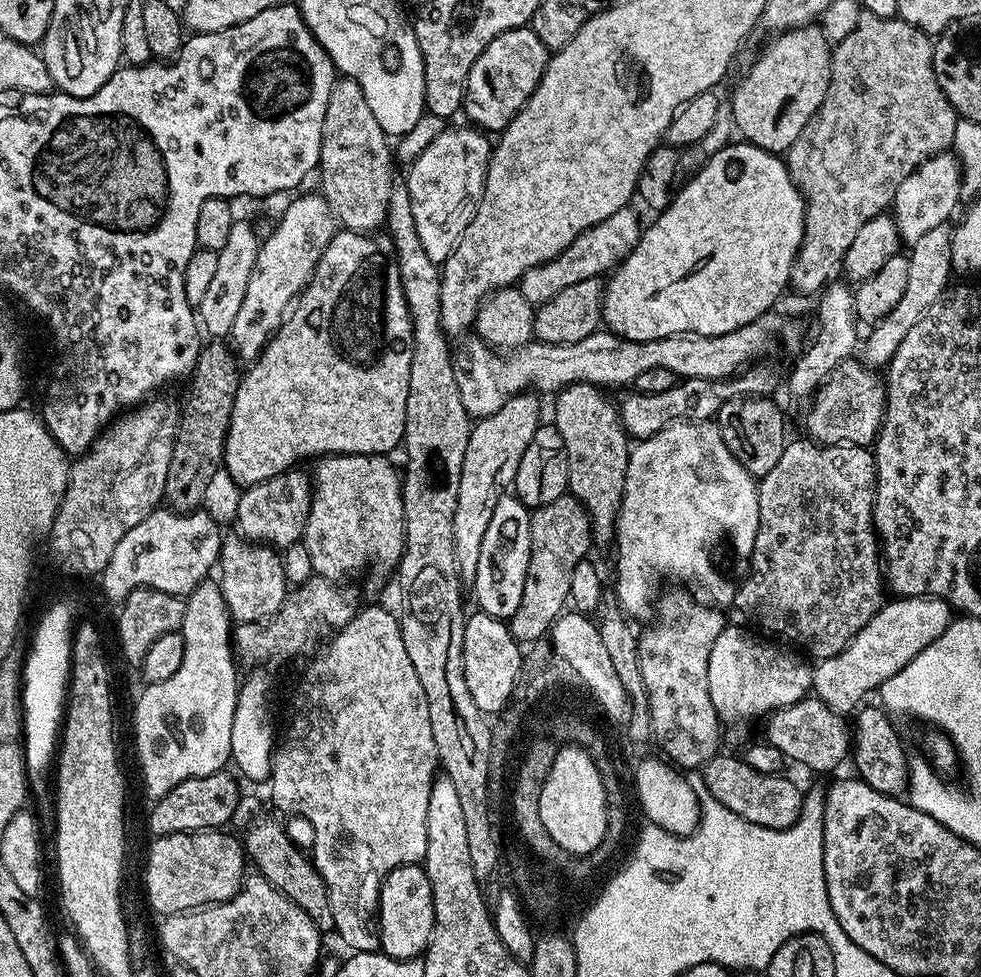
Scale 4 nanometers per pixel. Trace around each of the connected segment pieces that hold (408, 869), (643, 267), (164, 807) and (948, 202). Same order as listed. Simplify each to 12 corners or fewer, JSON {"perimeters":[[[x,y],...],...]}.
{"perimeters":[[[403,864],[384,879],[379,951],[415,960],[434,926],[430,878]],[[727,144],[607,277],[623,340],[773,311],[804,233],[777,153]],[[221,770],[178,782],[149,810],[160,837],[231,825],[242,795]],[[939,152],[898,186],[890,212],[911,246],[962,200],[960,160]]]}

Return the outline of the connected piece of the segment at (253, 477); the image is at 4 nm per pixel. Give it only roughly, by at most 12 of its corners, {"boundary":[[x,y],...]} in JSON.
{"boundary":[[337,231],[247,365],[222,468],[404,439],[391,236]]}

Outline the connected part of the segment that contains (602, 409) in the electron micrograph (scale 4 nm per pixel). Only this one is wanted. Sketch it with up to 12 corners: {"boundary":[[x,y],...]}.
{"boundary":[[599,385],[561,389],[568,492],[611,547],[630,438]]}

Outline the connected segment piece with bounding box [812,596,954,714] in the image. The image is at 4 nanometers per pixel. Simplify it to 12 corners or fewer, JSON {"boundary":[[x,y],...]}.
{"boundary":[[933,596],[889,599],[815,665],[815,695],[855,713],[952,625]]}

